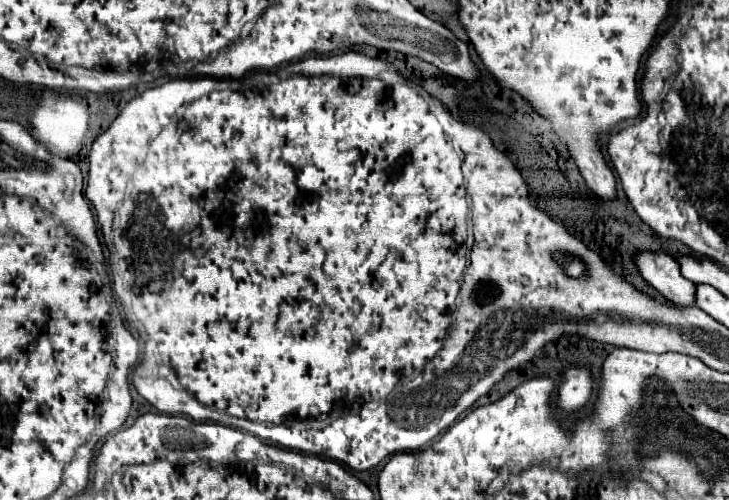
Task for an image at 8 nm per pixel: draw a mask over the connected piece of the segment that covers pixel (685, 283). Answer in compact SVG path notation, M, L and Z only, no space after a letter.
M638 253L634 261L642 277L664 295L668 303L676 307L696 305L696 285L682 277L680 265L672 255L666 253Z

